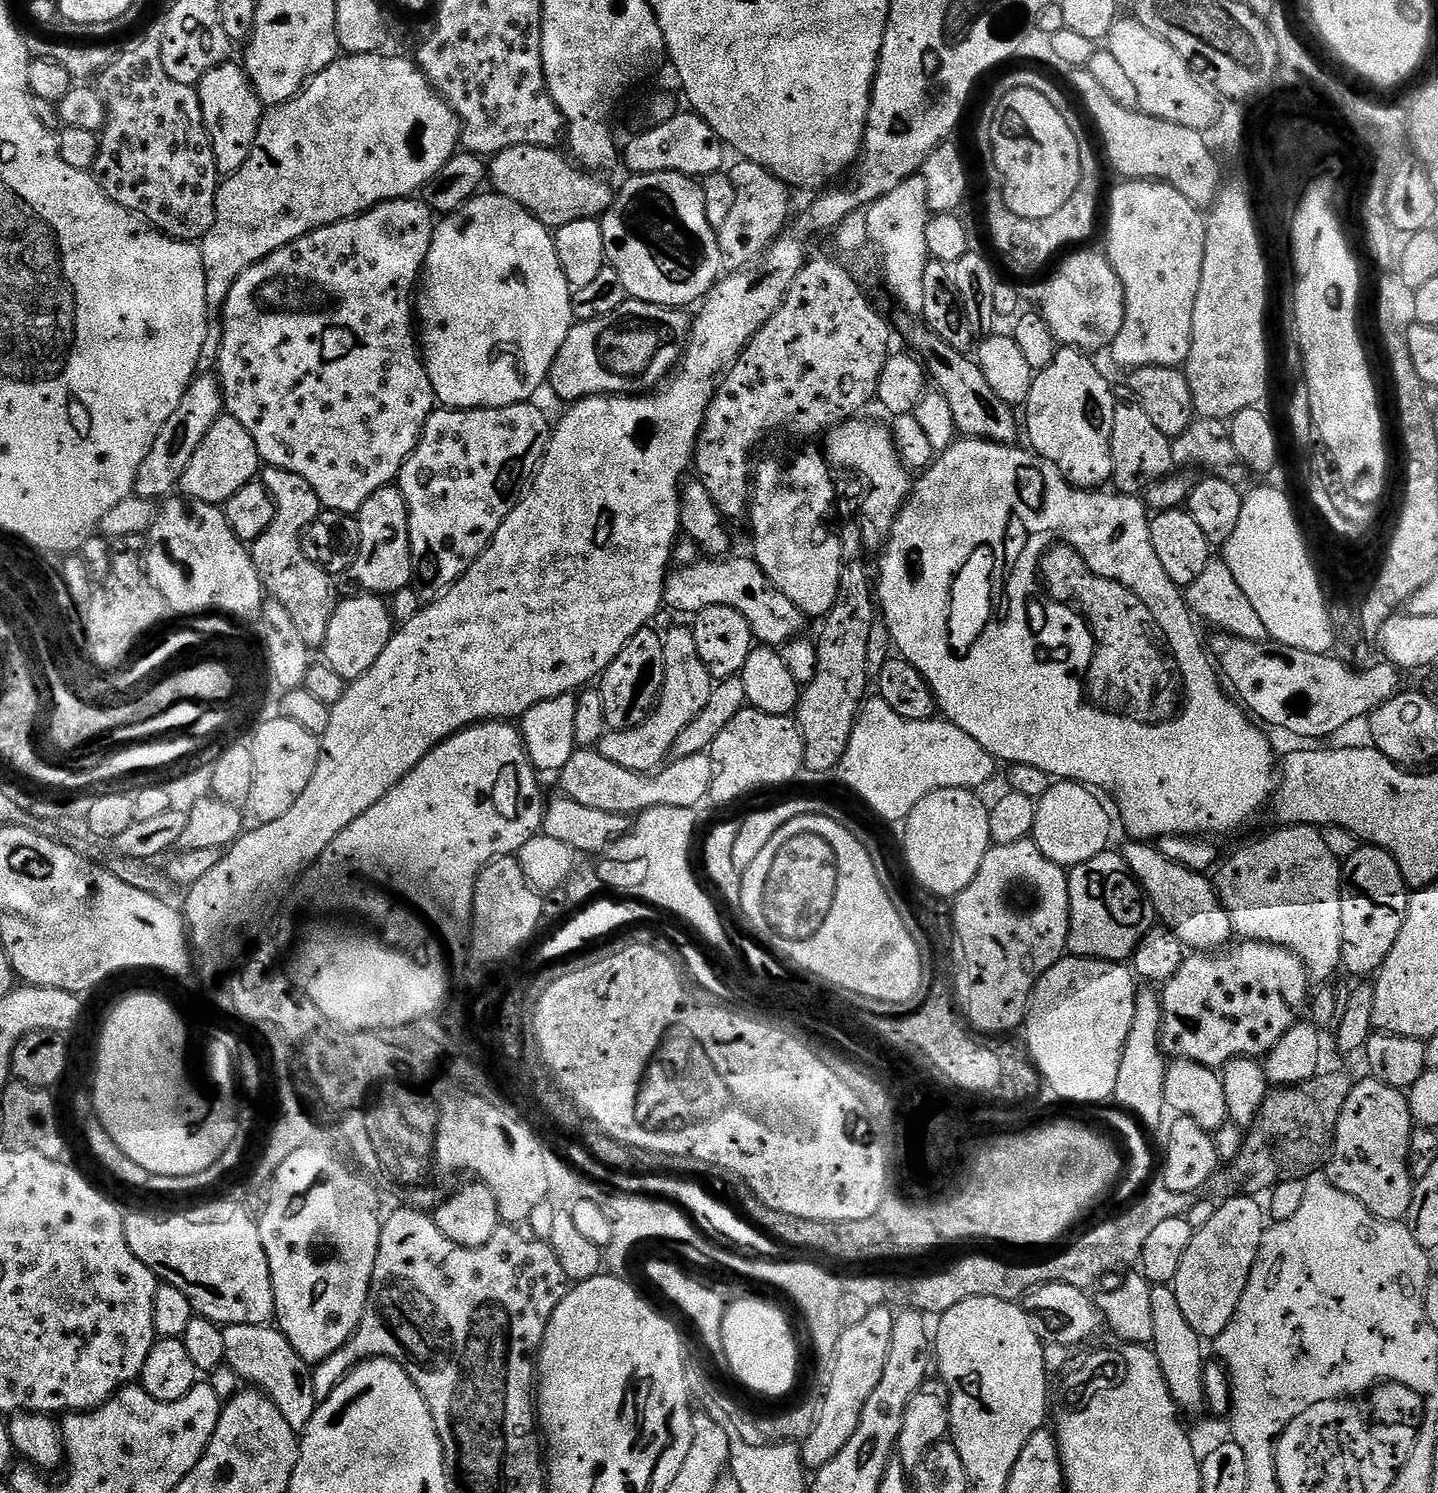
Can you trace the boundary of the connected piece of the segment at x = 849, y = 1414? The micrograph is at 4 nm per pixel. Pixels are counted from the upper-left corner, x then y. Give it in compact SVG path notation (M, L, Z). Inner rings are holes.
M872 1306L869 1307L866 1318L859 1320L850 1329L843 1329L832 1360L829 1386L822 1392L824 1400L818 1426L799 1445L805 1469L825 1468L839 1454L842 1446L850 1442L854 1430L858 1430L862 1406L866 1406L866 1398L874 1394L874 1389L882 1379L882 1370L886 1370L886 1358L890 1354L890 1334L894 1334L895 1321L896 1316L890 1309Z

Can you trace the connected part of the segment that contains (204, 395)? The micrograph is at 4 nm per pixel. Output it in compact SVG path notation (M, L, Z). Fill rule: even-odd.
M212 374L197 375L182 402L178 402L178 410L174 410L166 426L162 426L162 434L158 434L150 454L146 454L146 462L138 466L135 495L153 502L171 497L179 489L182 474L186 474L186 466L190 466L190 458L194 458L194 450L202 446L202 438L210 434L210 426L214 426L223 412L224 391L220 389L219 379Z

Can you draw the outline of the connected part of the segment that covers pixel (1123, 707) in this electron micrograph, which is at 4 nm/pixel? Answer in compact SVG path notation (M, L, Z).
M960 438L945 452L939 453L935 457L936 461L925 470L924 477L921 480L919 477L915 481L912 495L904 503L904 509L898 514L892 532L888 535L886 545L883 547L884 558L880 562L880 580L878 576L874 584L874 592L878 597L878 610L892 636L895 651L903 659L910 661L914 670L918 670L918 674L922 674L922 678L926 678L930 690L936 696L936 706L942 713L943 719L949 720L951 724L962 730L966 730L966 734L970 734L970 738L974 738L974 742L978 742L978 746L985 748L990 755L996 757L997 761L1004 763L1005 760L1005 765L1008 766L1014 764L1038 766L1038 770L1042 770L1048 777L1055 778L1057 781L1074 780L1077 784L1083 784L1093 790L1099 790L1101 793L1112 792L1113 798L1116 799L1117 809L1115 808L1115 811L1118 816L1118 811L1120 811L1120 816L1124 819L1124 828L1129 832L1128 836L1133 841L1156 842L1161 838L1217 838L1216 836L1224 836L1227 832L1238 831L1247 820L1254 819L1263 810L1264 803L1266 803L1266 808L1269 801L1273 799L1278 788L1278 756L1276 760L1275 754L1272 753L1272 744L1268 741L1267 736L1269 733L1263 727L1257 726L1253 717L1226 691L1225 685L1206 651L1205 641L1203 644L1199 634L1196 633L1197 621L1189 609L1185 593L1173 582L1170 574L1166 574L1165 568L1162 567L1162 561L1158 559L1158 554L1154 554L1154 542L1150 542L1152 522L1147 503L1139 495L1126 496L1115 490L1076 488L1060 473L1058 466L1046 462L1046 458L1037 456L1027 447L1024 447L1025 449L1020 447L1010 444L995 444L993 440Z

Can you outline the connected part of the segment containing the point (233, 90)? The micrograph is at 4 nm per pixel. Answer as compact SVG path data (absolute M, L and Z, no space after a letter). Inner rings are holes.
M225 62L214 66L200 79L198 91L202 102L202 118L206 122L208 137L214 150L214 162L221 177L232 176L252 156L258 138L260 123L264 121L266 105L254 90L247 72L239 63Z

